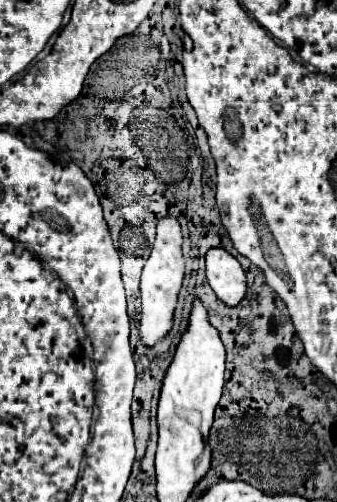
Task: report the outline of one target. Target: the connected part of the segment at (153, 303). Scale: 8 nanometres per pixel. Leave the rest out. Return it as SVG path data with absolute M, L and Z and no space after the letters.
M167 216L159 220L157 224L157 238L151 250L151 256L147 258L147 264L141 274L141 340L147 346L153 346L157 340L161 340L171 330L171 318L177 304L177 294L183 282L183 254L181 254L181 228L177 218Z

